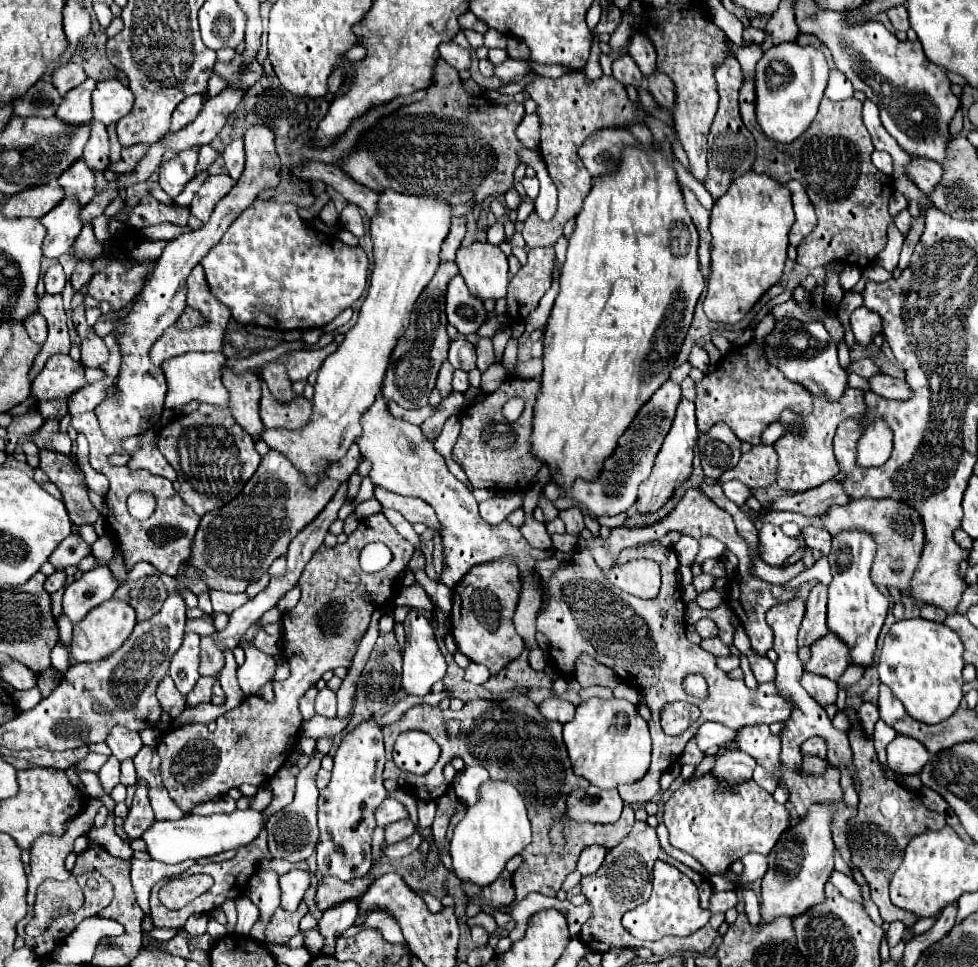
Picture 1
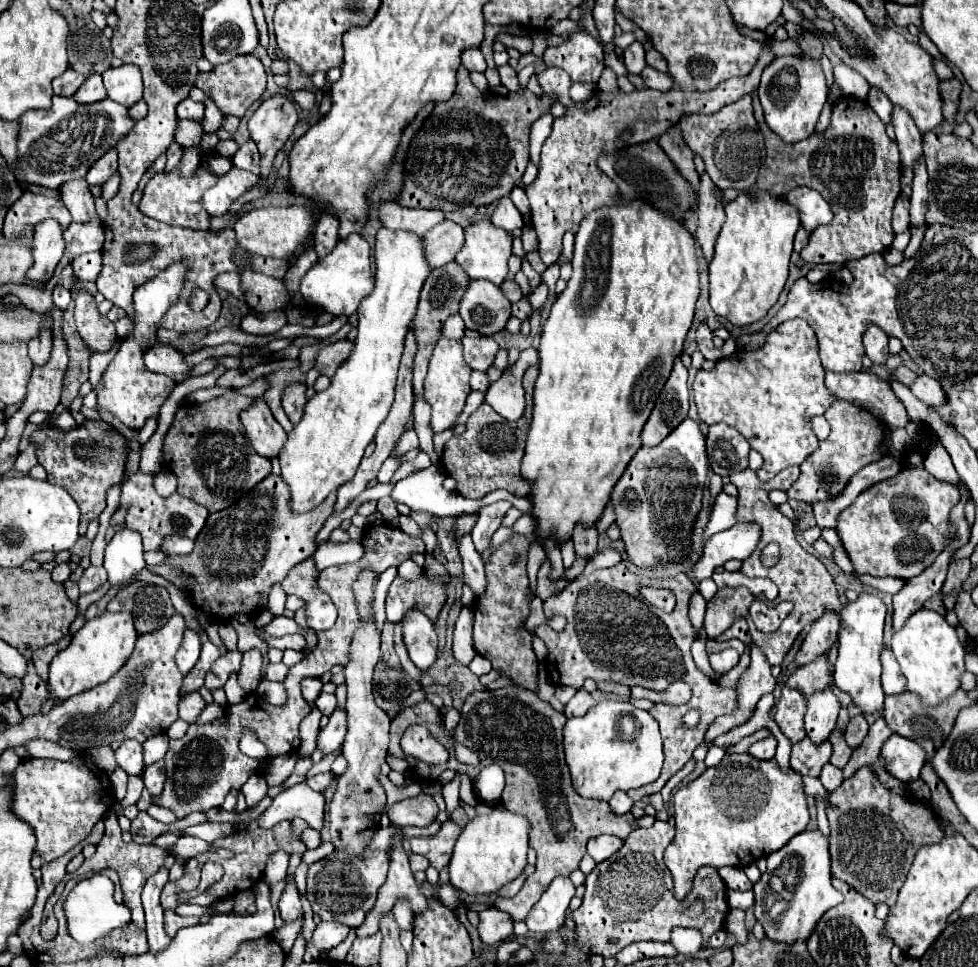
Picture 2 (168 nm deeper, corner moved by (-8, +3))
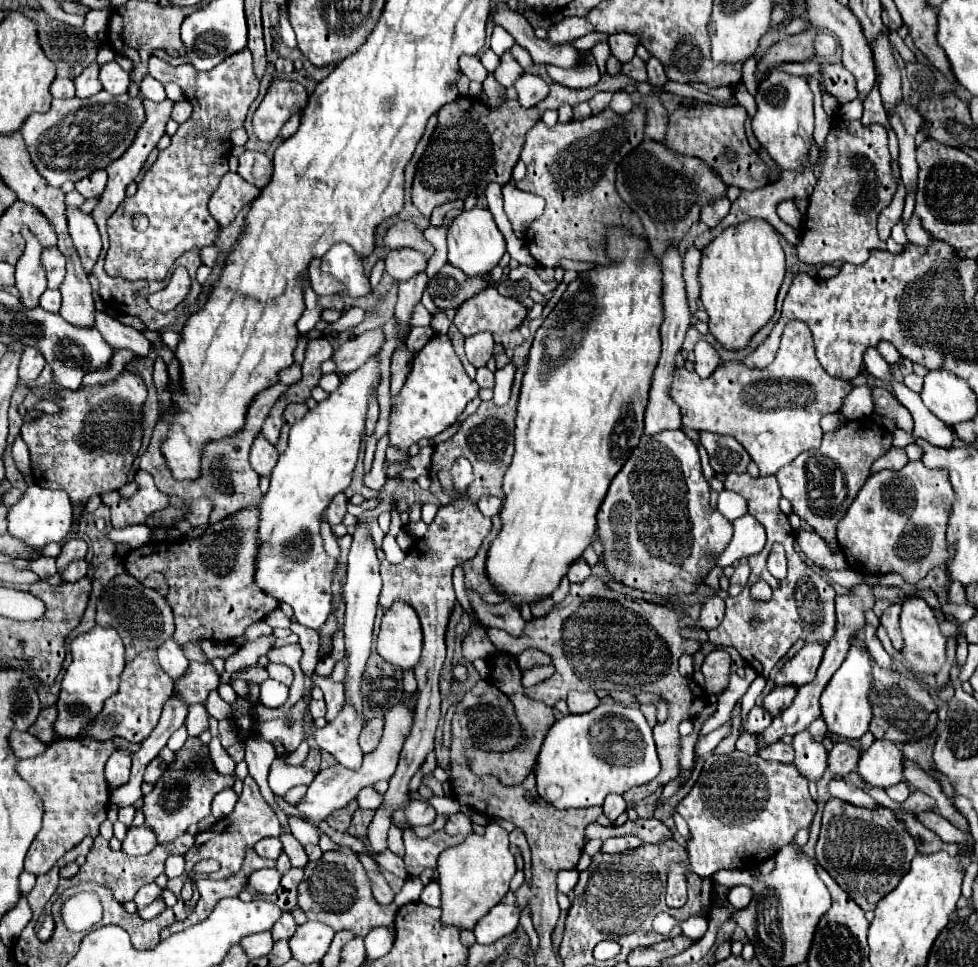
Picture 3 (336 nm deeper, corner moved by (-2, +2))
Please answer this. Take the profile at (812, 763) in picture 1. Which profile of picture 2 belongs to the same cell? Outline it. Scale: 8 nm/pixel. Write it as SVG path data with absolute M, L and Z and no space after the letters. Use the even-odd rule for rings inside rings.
M827 763L827 765L823 767L823 771L821 771L819 779L821 779L821 783L823 783L823 787L825 787L827 791L835 791L835 789L843 783L841 769L839 769L839 767L835 767L835 765L831 765L831 763Z

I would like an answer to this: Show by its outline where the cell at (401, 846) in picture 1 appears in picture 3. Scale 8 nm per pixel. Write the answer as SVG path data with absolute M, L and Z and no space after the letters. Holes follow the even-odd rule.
M403 830L403 840L405 840L405 868L409 876L419 876L425 868L437 866L437 858L445 848L457 846L465 840L465 836L449 836L445 830L433 832L427 838L419 838L413 830Z

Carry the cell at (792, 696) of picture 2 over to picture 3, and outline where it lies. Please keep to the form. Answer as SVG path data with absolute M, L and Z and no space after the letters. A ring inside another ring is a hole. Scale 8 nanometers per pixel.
M753 706L743 722L743 728L747 732L763 732L769 724L771 724L769 714L765 714L765 710L761 710L761 706Z

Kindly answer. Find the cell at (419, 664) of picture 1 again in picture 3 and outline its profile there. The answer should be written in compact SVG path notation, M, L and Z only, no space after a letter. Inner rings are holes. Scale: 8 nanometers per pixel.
M393 602L383 614L377 636L377 654L399 668L415 668L421 646L423 634L417 612L407 602Z

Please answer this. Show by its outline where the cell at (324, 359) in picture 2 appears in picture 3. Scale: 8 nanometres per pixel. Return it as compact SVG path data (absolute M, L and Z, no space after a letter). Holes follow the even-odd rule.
M381 328L367 330L347 342L343 342L337 352L333 354L333 360L337 362L337 374L347 374L357 370L357 366L363 366L369 358L377 356L385 342L385 332Z

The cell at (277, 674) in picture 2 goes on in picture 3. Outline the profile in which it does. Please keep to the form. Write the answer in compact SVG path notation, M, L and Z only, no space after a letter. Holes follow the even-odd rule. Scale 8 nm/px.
M269 664L267 666L267 672L269 672L269 678L277 680L277 682L283 682L285 686L291 686L293 682L293 672L289 666L283 666L283 664Z

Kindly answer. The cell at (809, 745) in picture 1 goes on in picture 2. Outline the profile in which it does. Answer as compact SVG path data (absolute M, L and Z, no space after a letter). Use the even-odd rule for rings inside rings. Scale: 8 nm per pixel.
M805 737L803 741L799 741L799 745L795 745L791 749L791 767L797 773L817 777L819 769L829 761L831 751L833 751L833 747L829 741L815 745L809 737Z

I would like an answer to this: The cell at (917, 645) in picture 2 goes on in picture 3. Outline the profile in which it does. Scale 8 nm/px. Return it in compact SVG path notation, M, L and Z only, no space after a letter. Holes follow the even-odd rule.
M907 598L903 600L901 608L903 608L901 610L901 632L905 638L905 648L901 654L911 664L913 670L937 674L945 662L945 638L939 632L939 622L935 618L935 612L923 598Z

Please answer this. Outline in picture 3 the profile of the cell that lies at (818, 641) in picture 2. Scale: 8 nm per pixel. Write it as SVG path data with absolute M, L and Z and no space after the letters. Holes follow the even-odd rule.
M819 642L815 644L805 644L801 648L801 652L797 652L793 656L793 660L787 660L783 664L783 668L779 670L779 674L775 676L775 686L803 686L809 684L815 678L815 672L819 668L821 656L823 656L825 646L821 646Z

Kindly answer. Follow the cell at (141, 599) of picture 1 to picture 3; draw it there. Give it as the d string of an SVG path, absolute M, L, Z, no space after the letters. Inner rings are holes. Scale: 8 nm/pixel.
M129 572L115 576L101 592L97 602L97 624L103 628L115 628L125 644L125 662L131 662L143 650L159 648L165 640L173 636L173 612L169 610L165 598L151 588L145 588Z

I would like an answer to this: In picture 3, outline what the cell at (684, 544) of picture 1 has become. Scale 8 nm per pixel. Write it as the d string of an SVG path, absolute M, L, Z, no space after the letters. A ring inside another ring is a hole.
M723 490L719 494L719 504L717 504L717 510L727 518L727 520L735 520L735 518L741 518L747 514L747 502L737 494L737 492L731 492L731 490Z

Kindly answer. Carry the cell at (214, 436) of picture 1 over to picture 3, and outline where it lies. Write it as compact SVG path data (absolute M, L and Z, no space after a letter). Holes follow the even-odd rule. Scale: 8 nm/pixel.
M275 384L267 390L263 390L255 400L253 404L249 406L249 412L247 412L247 422L243 426L243 430L235 436L235 438L227 438L227 440L221 440L221 442L211 442L205 446L205 452L203 452L203 462L201 462L201 478L197 480L175 480L171 478L167 466L165 466L165 460L159 452L159 446L163 442L163 438L167 436L167 430L169 430L169 422L165 418L161 418L155 426L155 432L153 432L153 438L151 438L151 444L147 448L147 452L143 454L141 458L141 470L149 472L153 478L155 478L155 486L163 492L163 494L175 494L183 500L197 500L197 498L211 498L215 508L213 508L213 514L211 514L211 524L215 522L221 522L225 520L227 516L239 512L239 510L245 510L245 508L253 508L259 504L261 500L261 490L259 490L259 476L257 472L253 472L253 468L249 466L249 448L257 436L257 432L261 432L261 426L271 410L271 406L277 402L277 398L287 390L285 384Z

